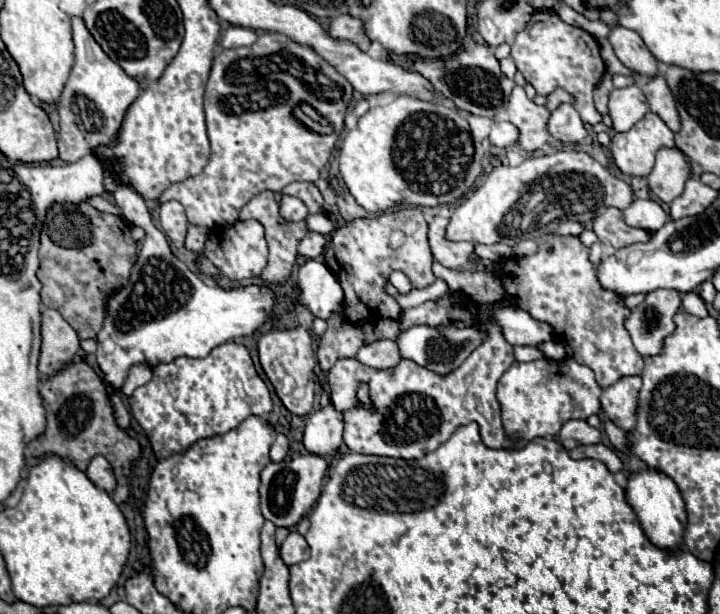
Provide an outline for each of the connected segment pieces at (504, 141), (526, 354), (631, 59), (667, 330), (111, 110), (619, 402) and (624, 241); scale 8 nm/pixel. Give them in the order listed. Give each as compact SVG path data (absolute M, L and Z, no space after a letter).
M499 121L491 127L489 141L495 147L511 147L517 143L517 139L519 139L519 129L509 121Z
M515 345L513 351L515 351L515 359L517 361L535 361L535 359L541 359L543 357L543 353L537 347L521 347L521 345Z
M613 27L607 39L615 55L625 67L637 71L641 77L653 77L659 73L657 59L647 51L643 39L639 39L635 31L625 29L625 27Z
M651 291L645 301L631 311L625 327L633 339L635 349L647 357L657 355L663 339L675 331L673 315L681 309L681 295L677 291Z
M71 17L71 27L75 63L57 101L61 119L57 147L59 159L63 159L65 163L89 155L91 147L99 147L99 143L111 143L111 139L115 139L115 131L119 131L119 119L123 119L123 111L127 111L127 107L135 101L135 95L139 95L139 83L107 57L101 45L91 37L89 29L83 23L83 17Z
M621 377L617 383L601 391L601 407L605 415L621 429L631 431L635 427L635 407L641 387L641 377Z
M609 207L603 215L599 215L593 221L593 231L601 243L605 243L613 249L621 249L621 247L627 247L631 243L651 239L649 231L627 227L627 223L623 223L621 211L615 207Z

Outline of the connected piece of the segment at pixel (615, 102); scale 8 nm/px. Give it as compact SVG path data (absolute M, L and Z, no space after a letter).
M637 85L615 89L609 95L609 115L615 131L629 131L649 111L647 99Z

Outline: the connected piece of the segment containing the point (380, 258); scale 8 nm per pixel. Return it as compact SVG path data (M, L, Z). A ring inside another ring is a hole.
M401 209L393 213L383 213L375 219L355 219L333 233L329 245L325 247L325 263L339 277L341 286L345 290L343 300L345 313L333 315L329 319L329 327L323 335L323 343L319 343L317 349L319 365L327 377L331 365L337 359L355 355L361 345L367 345L375 339L387 339L397 335L401 309L383 291L385 281L393 269L403 271L409 277L412 286L417 289L425 288L435 281L435 275L431 271L433 255L427 243L427 221L421 209ZM397 229L401 229L407 235L407 241L403 243L401 249L393 251L389 247L389 237Z

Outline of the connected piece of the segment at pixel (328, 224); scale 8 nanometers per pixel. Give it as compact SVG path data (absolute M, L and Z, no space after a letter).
M322 212L313 215L309 214L305 220L309 231L318 232L323 235L330 234L334 231L335 226L337 227L337 224Z

